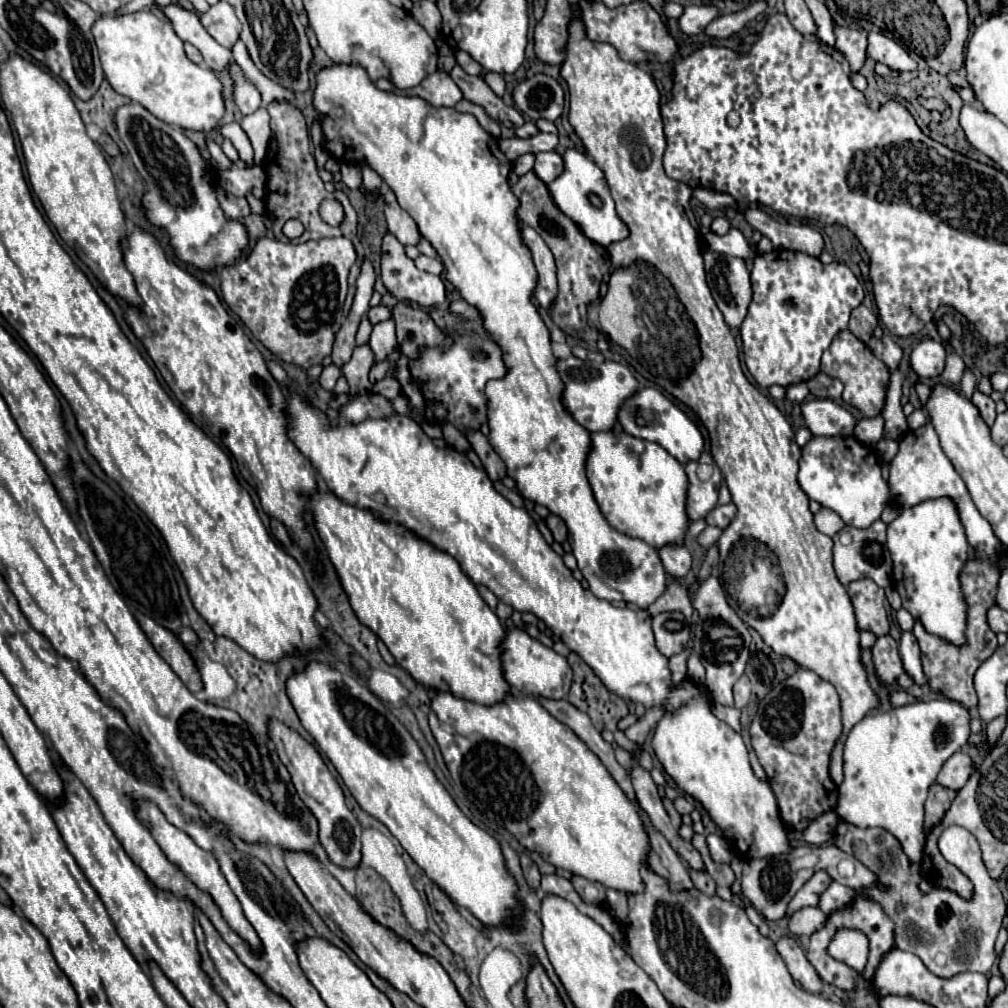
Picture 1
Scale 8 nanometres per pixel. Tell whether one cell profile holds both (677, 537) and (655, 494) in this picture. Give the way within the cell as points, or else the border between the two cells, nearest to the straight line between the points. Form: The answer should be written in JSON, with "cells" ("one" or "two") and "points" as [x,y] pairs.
{"cells":"one","points":[[664,516]]}

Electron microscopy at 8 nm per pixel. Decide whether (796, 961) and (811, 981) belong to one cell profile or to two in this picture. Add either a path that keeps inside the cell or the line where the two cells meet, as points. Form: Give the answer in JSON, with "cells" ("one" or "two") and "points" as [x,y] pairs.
{"cells":"one","points":[[804,971]]}

